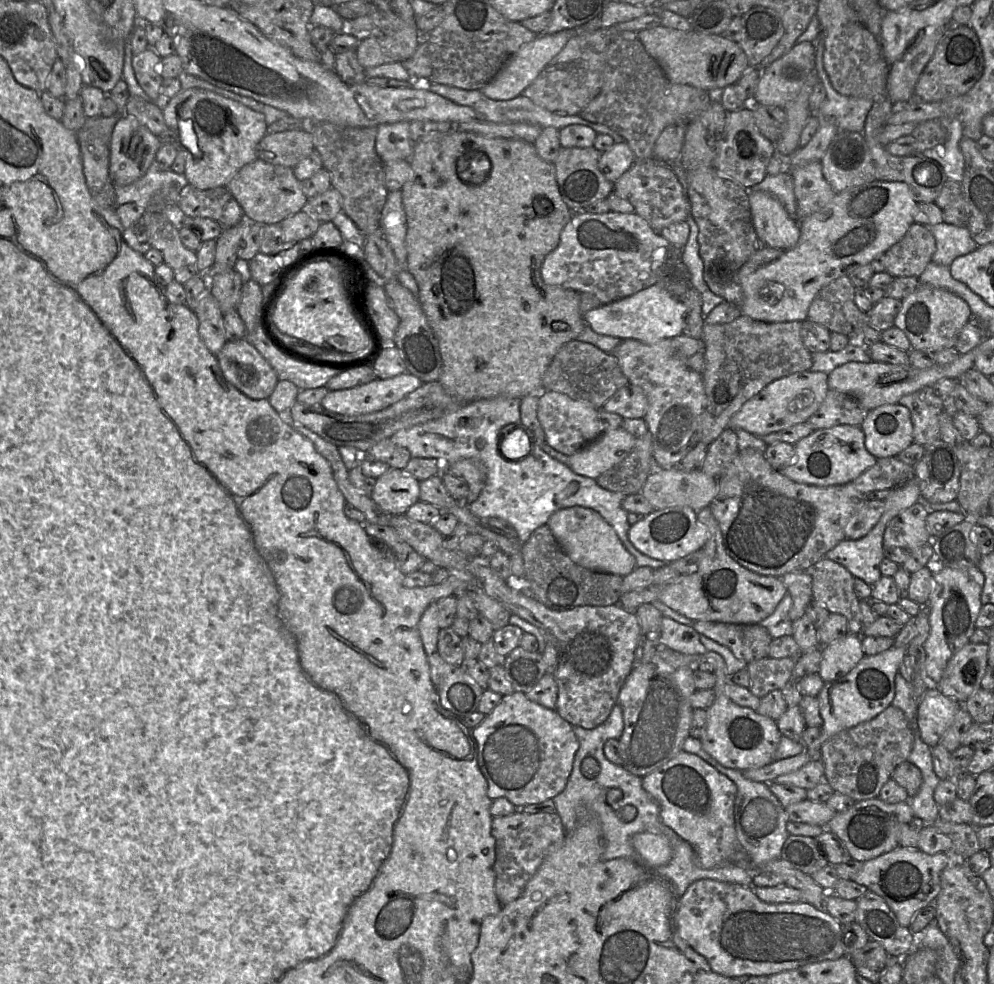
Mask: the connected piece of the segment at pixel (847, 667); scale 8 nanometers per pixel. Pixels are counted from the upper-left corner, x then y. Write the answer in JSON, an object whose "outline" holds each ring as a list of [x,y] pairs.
{"outline":[[[847,633],[822,647],[819,676],[823,682],[832,682],[849,673],[865,656],[861,635]]]}

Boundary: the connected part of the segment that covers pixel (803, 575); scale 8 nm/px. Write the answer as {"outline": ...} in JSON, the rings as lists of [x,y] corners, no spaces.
{"outline":[[[805,571],[787,573],[780,579],[792,598],[788,617],[793,622],[806,614],[807,606],[813,599],[812,579]]]}

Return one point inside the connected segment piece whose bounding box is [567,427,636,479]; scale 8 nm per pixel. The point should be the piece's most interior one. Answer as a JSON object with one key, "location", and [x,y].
{"location":[610,448]}

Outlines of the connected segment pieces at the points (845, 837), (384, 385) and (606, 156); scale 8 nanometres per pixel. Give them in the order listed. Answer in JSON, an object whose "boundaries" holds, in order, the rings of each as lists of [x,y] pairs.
{"boundaries":[[[[872,798],[857,801],[849,809],[836,813],[825,828],[843,841],[852,859],[864,863],[899,846],[901,825],[909,823],[913,817],[910,799],[890,804]]],[[[408,372],[388,379],[377,378],[353,388],[329,391],[320,406],[348,416],[371,414],[390,407],[423,383]]],[[[614,143],[599,158],[598,166],[604,177],[615,183],[636,162],[636,157],[626,143]]]]}

